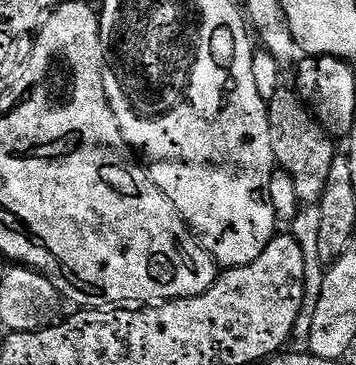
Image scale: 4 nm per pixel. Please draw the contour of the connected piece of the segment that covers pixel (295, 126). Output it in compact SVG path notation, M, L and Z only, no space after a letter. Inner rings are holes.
M282 86L277 89L268 104L274 163L290 174L301 204L320 203L327 188L327 176L331 176L331 164L335 157L334 139L330 138L329 133L318 124L292 87Z

